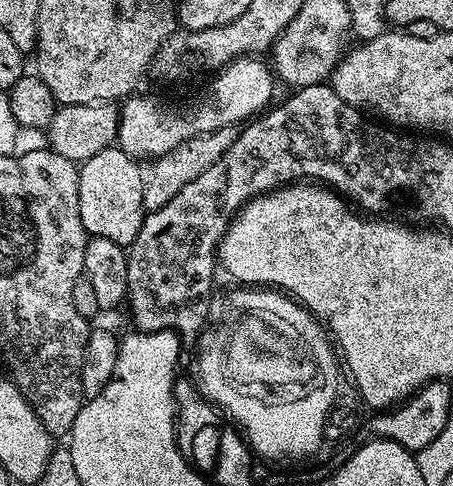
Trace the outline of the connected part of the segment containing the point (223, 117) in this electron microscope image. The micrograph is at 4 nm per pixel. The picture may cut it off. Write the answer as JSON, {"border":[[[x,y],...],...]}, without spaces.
{"border":[[[239,56],[237,60],[221,68],[211,77],[212,97],[202,101],[201,104],[194,105],[193,108],[171,108],[170,105],[163,104],[162,101],[155,100],[152,96],[140,96],[141,94],[127,97],[118,108],[120,114],[118,147],[137,161],[145,162],[144,160],[148,160],[147,162],[152,162],[157,156],[164,156],[170,150],[174,150],[174,146],[182,146],[182,142],[186,142],[198,134],[213,132],[219,128],[240,126],[251,121],[253,117],[263,113],[273,103],[272,80],[274,81],[274,72],[267,63],[264,65],[262,61],[263,59],[254,56]]]}

